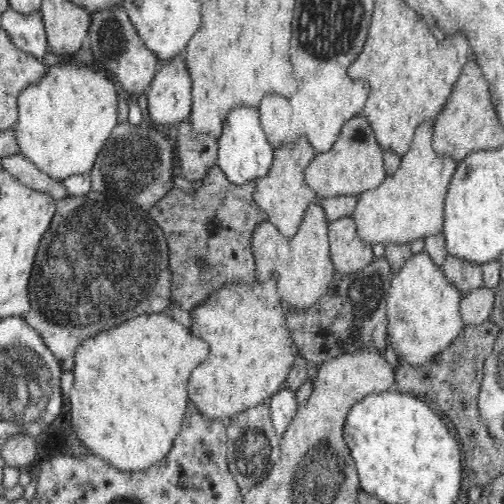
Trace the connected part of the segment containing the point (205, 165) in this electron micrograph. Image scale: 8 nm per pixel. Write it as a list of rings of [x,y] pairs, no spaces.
[[[184,118],[178,125],[178,152],[180,174],[188,182],[199,180],[206,176],[210,166],[217,164],[218,144],[210,135],[196,135],[191,125],[191,118]]]

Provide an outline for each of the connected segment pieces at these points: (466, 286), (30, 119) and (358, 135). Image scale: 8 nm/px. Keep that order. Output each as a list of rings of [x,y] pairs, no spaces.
[[[446,256],[440,266],[450,281],[458,285],[462,297],[470,290],[483,286],[483,268],[480,264],[472,264],[455,256]]]
[[[62,62],[52,66],[39,81],[20,90],[17,105],[19,111],[14,130],[16,141],[19,142],[19,153],[61,183],[68,176],[89,174],[104,141],[111,136],[112,128],[117,123],[118,96],[110,78],[104,72],[92,72],[88,66],[80,66],[76,62]]]
[[[358,113],[345,121],[332,148],[317,153],[306,166],[304,174],[308,186],[319,199],[344,195],[358,197],[365,189],[380,184],[386,176],[383,149],[376,141],[376,134],[366,117]]]

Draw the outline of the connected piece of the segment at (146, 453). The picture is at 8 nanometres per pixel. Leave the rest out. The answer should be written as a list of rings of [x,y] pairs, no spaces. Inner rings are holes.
[[[165,311],[162,313],[143,313],[134,320],[116,325],[116,328],[109,328],[107,331],[100,332],[99,335],[84,340],[75,353],[75,364],[72,370],[74,373],[74,384],[70,390],[70,396],[68,396],[69,400],[66,401],[68,406],[70,406],[70,412],[72,412],[70,414],[72,416],[72,426],[74,426],[74,432],[78,436],[78,440],[84,442],[90,453],[99,456],[116,469],[148,469],[154,461],[160,461],[169,452],[169,449],[173,447],[173,440],[180,432],[182,421],[188,409],[187,385],[189,377],[192,375],[193,370],[206,360],[208,355],[208,344],[202,341],[202,338],[192,335],[190,329],[174,321],[171,315]]]

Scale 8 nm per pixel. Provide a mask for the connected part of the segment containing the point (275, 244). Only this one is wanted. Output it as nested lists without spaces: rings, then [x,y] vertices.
[[[310,201],[304,218],[292,237],[284,235],[267,219],[258,221],[252,234],[251,246],[257,278],[278,274],[278,293],[281,300],[287,302],[290,307],[294,304],[300,308],[308,308],[310,304],[316,304],[320,296],[324,296],[333,279],[335,268],[330,255],[328,224],[322,204]]]

